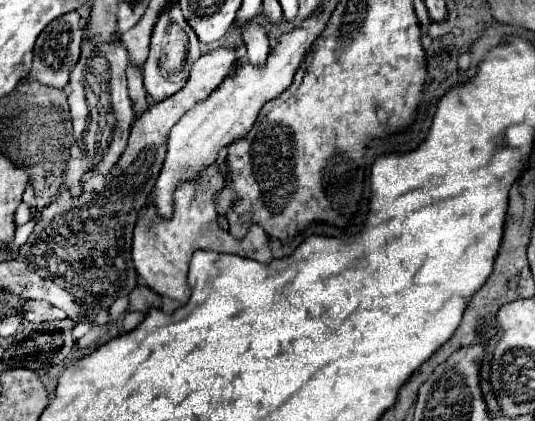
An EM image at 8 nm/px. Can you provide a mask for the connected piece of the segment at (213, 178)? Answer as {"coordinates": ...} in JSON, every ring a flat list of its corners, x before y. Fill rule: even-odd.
{"coordinates":[[220,160,204,168,198,174,198,178,180,182,176,186,174,212,170,218,160,216,154,204,142,210,132,234,132,262,138,276,142,276,146,284,160,296,174,298,180,304,184,304,190,298,190,288,186,284,188,262,192,258,192,252,200,248,238,254,238,256,246,256,264,264,272,260,272,252,268,248,268,236,258,224,252,224,244,238,234,238,230,232,220,228,216,220,216,214,218,214,216,200,226,184,228,184,228,170,226,170,226,164]]}

